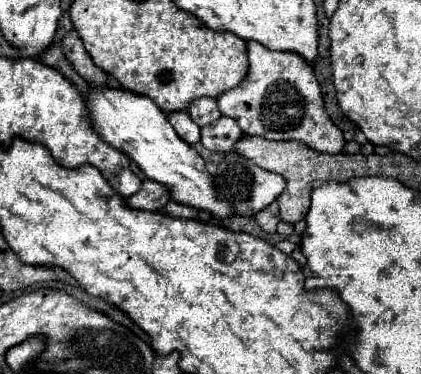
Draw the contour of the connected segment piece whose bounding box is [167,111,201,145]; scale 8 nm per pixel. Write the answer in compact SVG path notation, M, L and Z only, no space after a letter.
M185 111L169 113L167 119L169 119L169 123L173 125L173 129L177 131L177 135L179 135L183 141L187 141L189 145L193 145L193 143L197 143L197 141L201 139L199 127L191 121L191 117L189 117Z

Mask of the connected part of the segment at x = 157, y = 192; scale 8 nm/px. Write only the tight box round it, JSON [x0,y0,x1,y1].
[125,181,169,211]

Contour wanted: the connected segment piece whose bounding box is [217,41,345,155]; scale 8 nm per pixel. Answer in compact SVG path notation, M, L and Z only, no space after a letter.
M249 41L249 73L231 91L217 97L223 115L237 121L245 135L259 135L271 141L301 141L319 153L337 155L343 151L345 139L325 113L323 95L313 69L295 53L267 51L263 45Z

